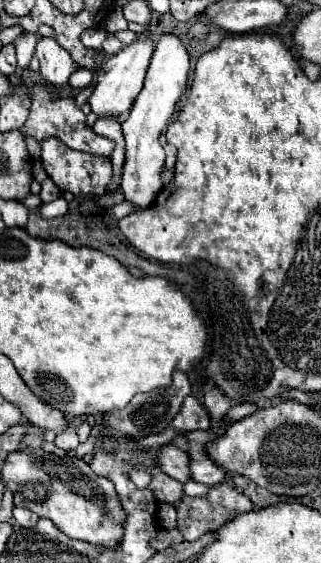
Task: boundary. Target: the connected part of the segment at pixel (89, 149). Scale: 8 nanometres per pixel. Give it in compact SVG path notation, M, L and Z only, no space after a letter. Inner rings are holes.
M36 83L28 89L26 95L30 97L30 115L28 115L28 121L20 129L24 135L32 135L36 141L56 137L72 149L86 151L86 153L92 153L92 155L110 157L110 153L114 149L114 141L94 133L94 129L86 125L86 115L76 105L74 97L58 97L56 87L50 87L50 83Z

